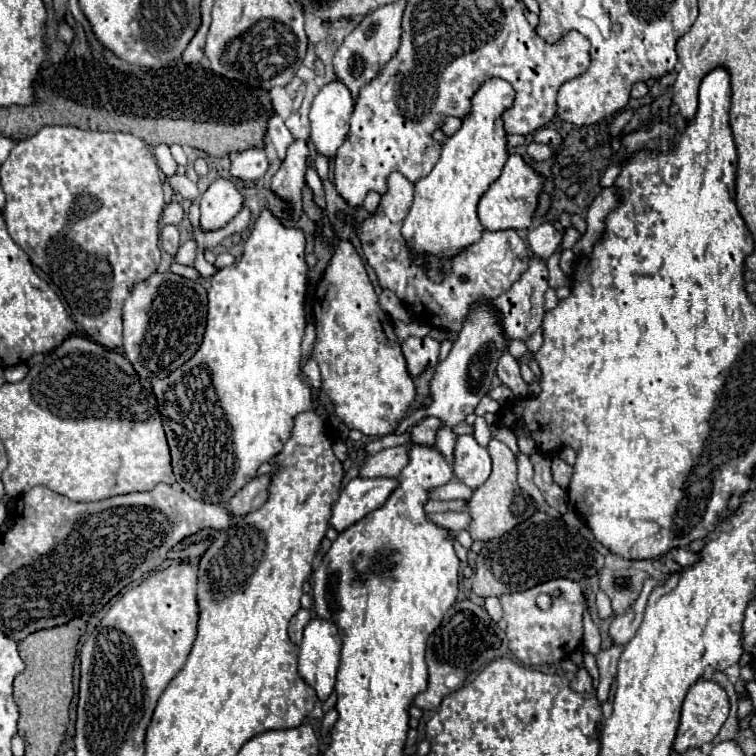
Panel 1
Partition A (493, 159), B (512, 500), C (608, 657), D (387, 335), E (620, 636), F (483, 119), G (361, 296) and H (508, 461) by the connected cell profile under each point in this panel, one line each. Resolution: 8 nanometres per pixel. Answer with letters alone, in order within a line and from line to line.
A F
B H
C
D G
E

